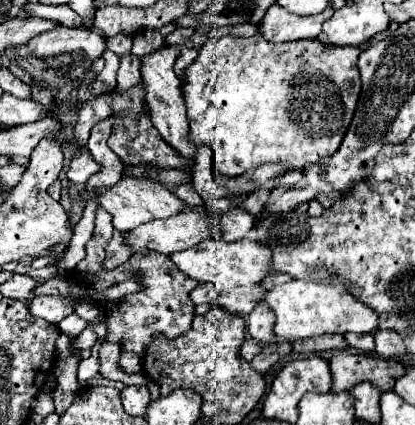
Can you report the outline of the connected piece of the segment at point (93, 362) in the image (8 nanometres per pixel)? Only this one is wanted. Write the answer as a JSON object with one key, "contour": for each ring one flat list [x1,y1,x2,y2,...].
{"contour":[[98,338,91,349,91,356,78,365,78,387,80,389,82,389,82,385,86,385,88,379,96,377,96,373,98,373,98,367,100,367,98,365,98,351,101,341,106,341,106,339]]}

